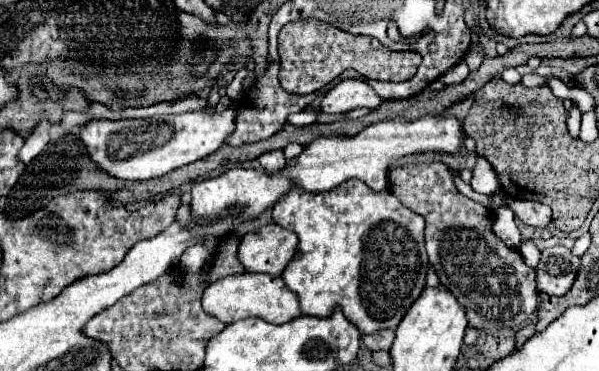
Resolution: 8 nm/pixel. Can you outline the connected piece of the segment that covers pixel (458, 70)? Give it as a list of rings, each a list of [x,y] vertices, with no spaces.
[[[458,63],[458,65],[454,65],[452,69],[448,69],[448,71],[440,77],[440,81],[442,81],[444,85],[456,85],[456,83],[464,81],[466,77],[468,77],[468,67],[466,67],[464,63]]]

